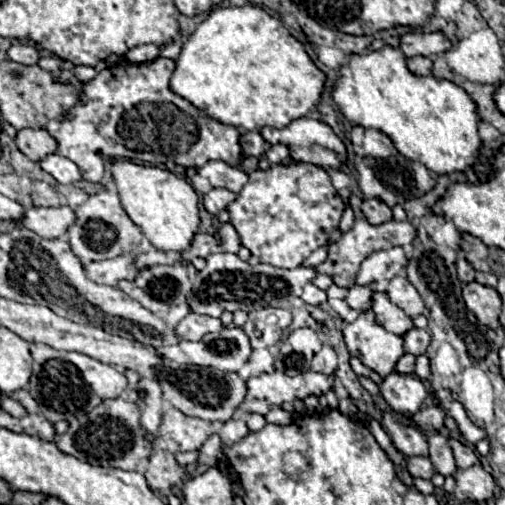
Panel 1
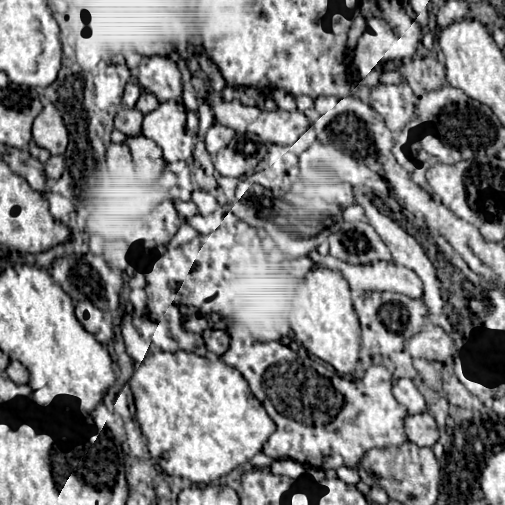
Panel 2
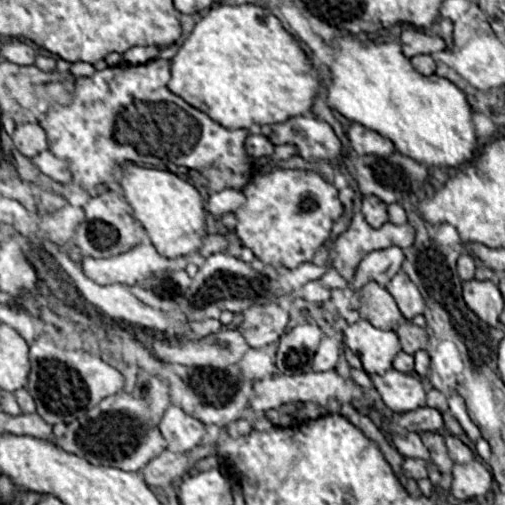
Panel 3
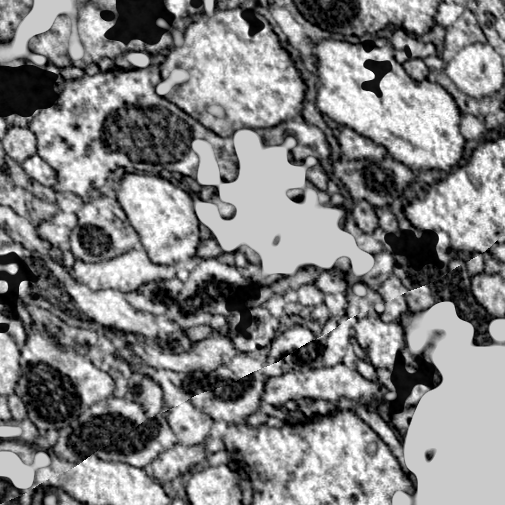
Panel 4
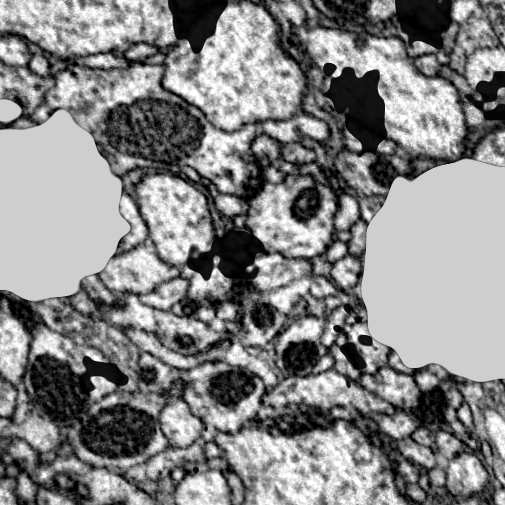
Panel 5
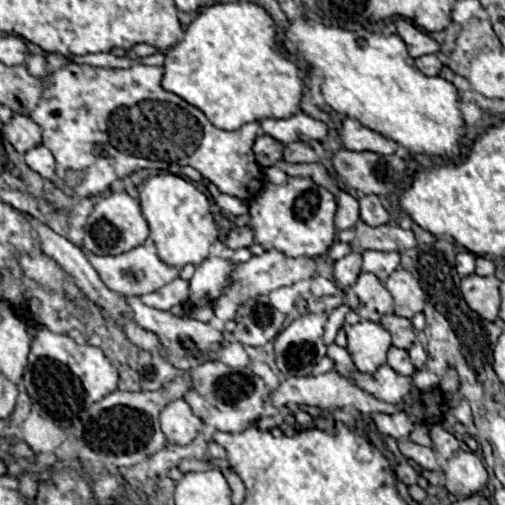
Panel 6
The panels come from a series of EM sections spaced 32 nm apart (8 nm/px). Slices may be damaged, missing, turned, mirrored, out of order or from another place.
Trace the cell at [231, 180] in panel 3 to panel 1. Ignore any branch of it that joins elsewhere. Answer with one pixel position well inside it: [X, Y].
[221, 176]

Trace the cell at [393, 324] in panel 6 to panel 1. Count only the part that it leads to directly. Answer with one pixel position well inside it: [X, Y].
[417, 342]

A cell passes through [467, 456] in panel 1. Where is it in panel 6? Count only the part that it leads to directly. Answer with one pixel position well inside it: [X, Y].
[444, 443]

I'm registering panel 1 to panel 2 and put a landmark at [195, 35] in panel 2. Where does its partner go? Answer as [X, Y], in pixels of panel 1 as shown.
[385, 444]

